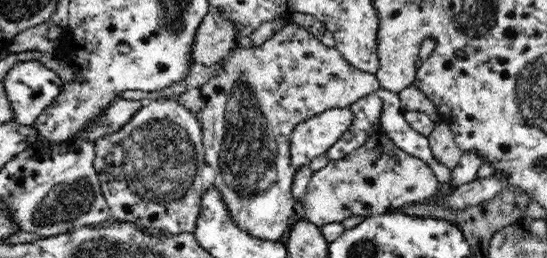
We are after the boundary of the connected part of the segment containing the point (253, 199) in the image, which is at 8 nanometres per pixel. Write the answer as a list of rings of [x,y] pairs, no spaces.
[[[288,17],[285,18],[288,22],[283,29],[267,39],[262,45],[247,48],[235,46],[227,53],[216,75],[211,77],[207,80],[206,84],[200,87],[203,98],[206,100],[206,105],[202,108],[202,111],[198,112],[197,116],[202,125],[204,160],[215,170],[215,180],[212,186],[217,187],[217,190],[221,193],[221,199],[223,199],[225,205],[227,205],[229,215],[231,215],[235,224],[244,232],[249,233],[252,237],[271,242],[280,241],[281,236],[287,232],[287,226],[290,226],[290,221],[298,215],[298,205],[292,197],[292,182],[295,170],[293,170],[291,161],[289,160],[289,138],[291,138],[293,128],[295,128],[299,122],[305,122],[307,118],[317,116],[326,110],[347,108],[350,104],[357,102],[359,98],[363,98],[372,93],[382,92],[382,87],[376,75],[369,74],[364,70],[359,70],[356,66],[347,62],[335,47],[328,47],[309,30],[293,25],[293,22],[291,22]]]

